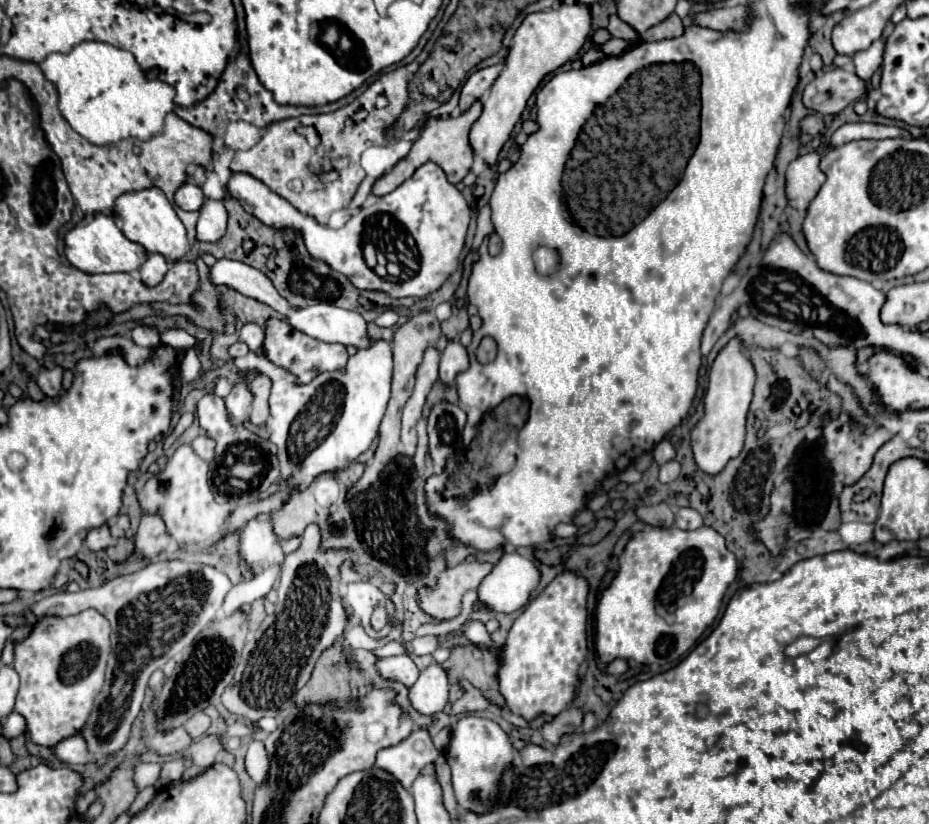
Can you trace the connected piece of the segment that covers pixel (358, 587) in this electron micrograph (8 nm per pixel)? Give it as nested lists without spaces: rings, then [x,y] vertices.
[[[368,582],[350,584],[346,588],[346,602],[352,606],[352,610],[360,616],[362,622],[370,620],[376,602],[382,600],[382,598],[384,598],[384,594],[378,588],[374,588],[372,584],[368,584]]]

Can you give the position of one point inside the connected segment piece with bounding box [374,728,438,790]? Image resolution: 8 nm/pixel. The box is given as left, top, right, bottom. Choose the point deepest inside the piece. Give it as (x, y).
(404, 762)

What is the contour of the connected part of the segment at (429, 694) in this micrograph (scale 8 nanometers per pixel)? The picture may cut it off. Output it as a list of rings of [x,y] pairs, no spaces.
[[[432,662],[426,670],[420,672],[418,682],[410,688],[410,704],[424,716],[442,712],[448,702],[448,678],[440,664]]]

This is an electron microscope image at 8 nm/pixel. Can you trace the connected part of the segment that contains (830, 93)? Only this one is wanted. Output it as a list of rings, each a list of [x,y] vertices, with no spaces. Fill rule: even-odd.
[[[832,68],[816,74],[816,78],[804,88],[802,102],[814,112],[838,114],[864,94],[864,82],[854,72]]]

